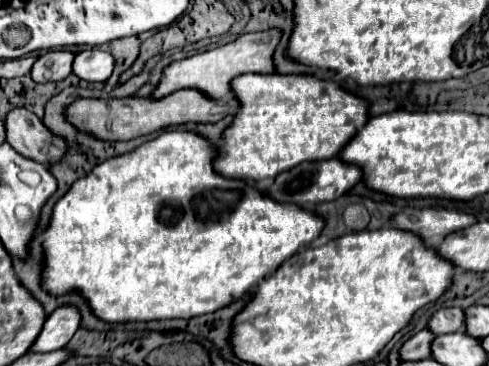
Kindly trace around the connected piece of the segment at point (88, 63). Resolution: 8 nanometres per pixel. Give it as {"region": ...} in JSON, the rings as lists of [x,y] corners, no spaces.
{"region":[[[97,47],[77,53],[77,57],[73,61],[73,73],[79,79],[91,81],[91,83],[93,81],[107,81],[109,75],[113,73],[113,67],[115,67],[113,55],[97,49]]]}

